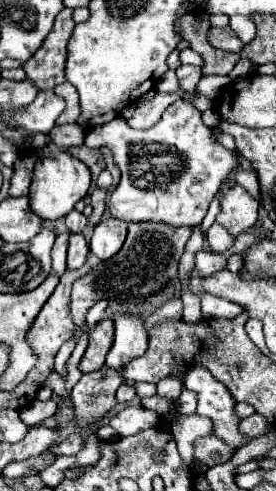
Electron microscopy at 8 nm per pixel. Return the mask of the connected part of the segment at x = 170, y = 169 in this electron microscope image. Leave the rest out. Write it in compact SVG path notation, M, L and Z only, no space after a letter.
M183 100L171 104L163 118L147 130L131 130L117 116L115 120L87 132L85 144L107 146L121 170L121 182L111 192L109 210L117 220L163 222L173 228L197 226L209 208L215 192L239 162L239 152L223 148L213 140L213 130L203 122L201 112Z

